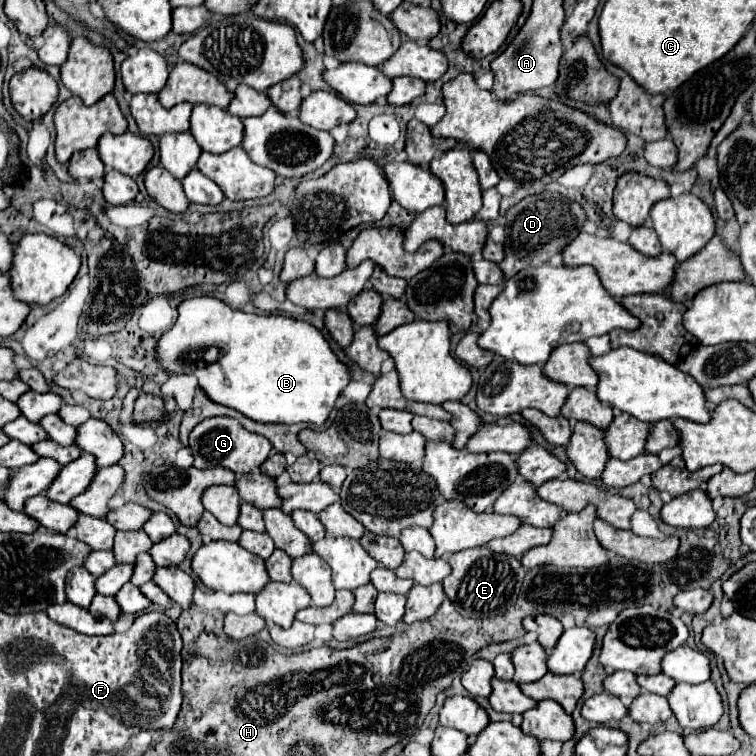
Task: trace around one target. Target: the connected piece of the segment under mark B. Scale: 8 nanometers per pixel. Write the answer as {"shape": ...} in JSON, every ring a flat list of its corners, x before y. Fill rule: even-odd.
{"shape":[[203,296,203,298,189,298,177,306,177,320,171,330,167,330,159,342,155,358,167,374,195,374,199,380,201,390,205,396,221,406,229,406,249,420,255,422,271,422,271,424,315,424,321,426,327,416,331,414,335,400,339,398,341,390,349,384,349,370,341,364,329,348,329,342,323,334,307,324,293,320,289,316,265,316,265,314,247,314,229,308,219,298],[209,346,219,348,219,358,213,364,197,366,193,362,183,360,193,350,205,350]]}

